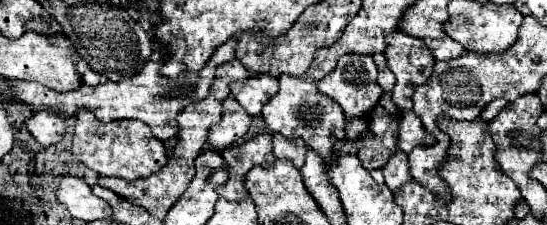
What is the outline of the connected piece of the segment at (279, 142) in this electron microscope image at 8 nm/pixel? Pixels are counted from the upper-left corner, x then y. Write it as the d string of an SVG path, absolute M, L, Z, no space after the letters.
M276 132L274 134L274 156L294 160L294 164L298 164L298 168L302 168L304 158L306 158L306 144L300 138L288 140L286 136Z

